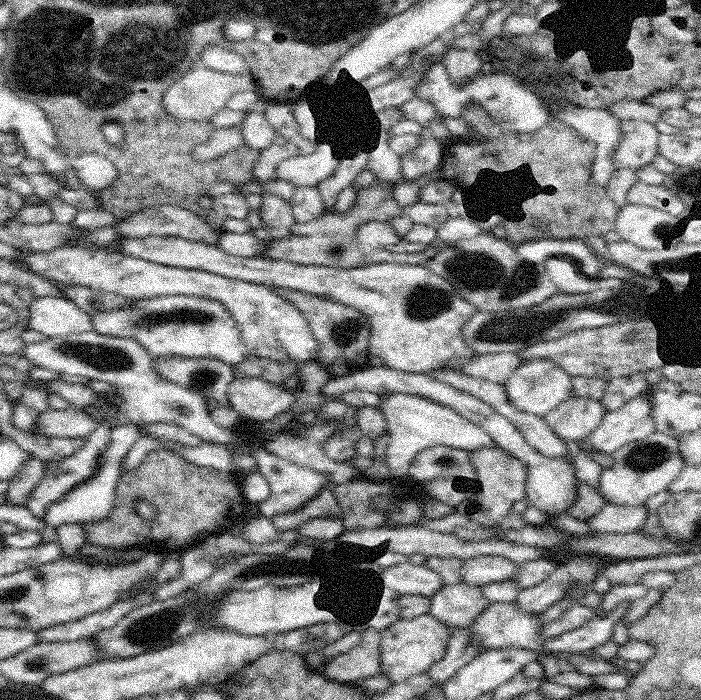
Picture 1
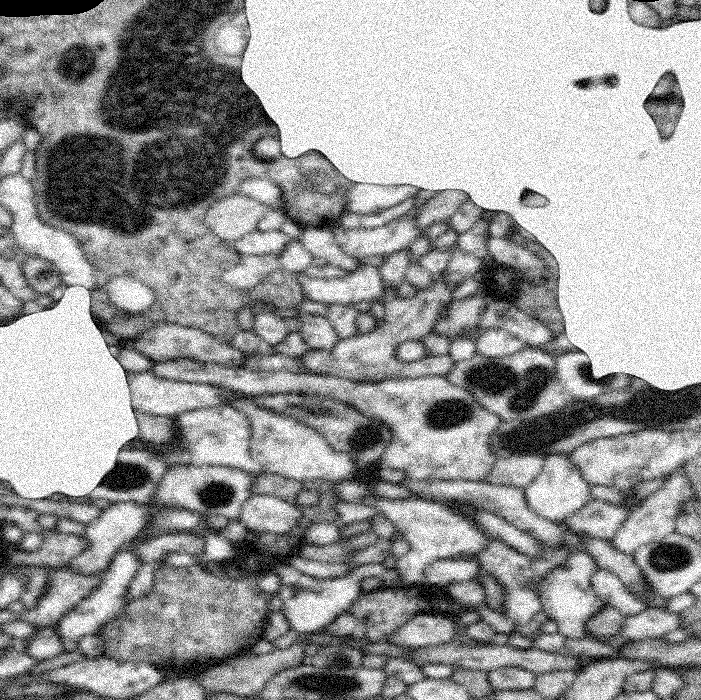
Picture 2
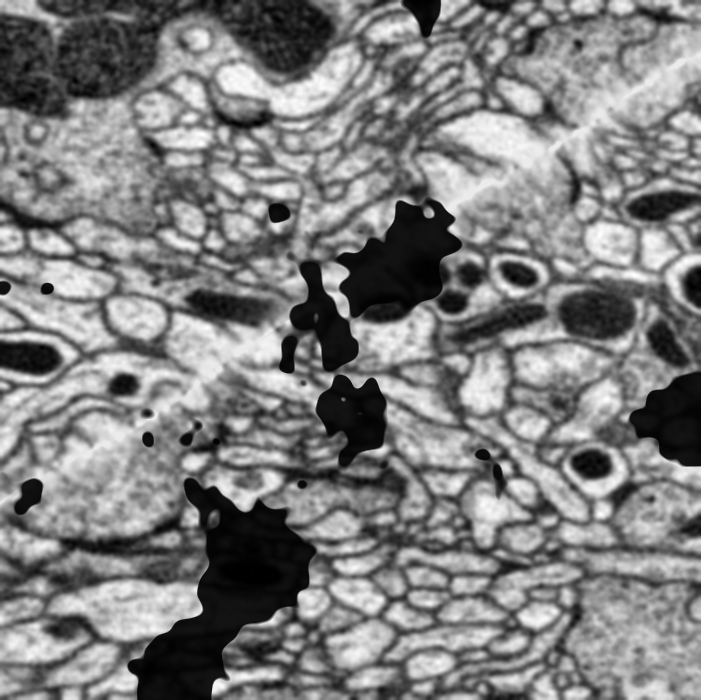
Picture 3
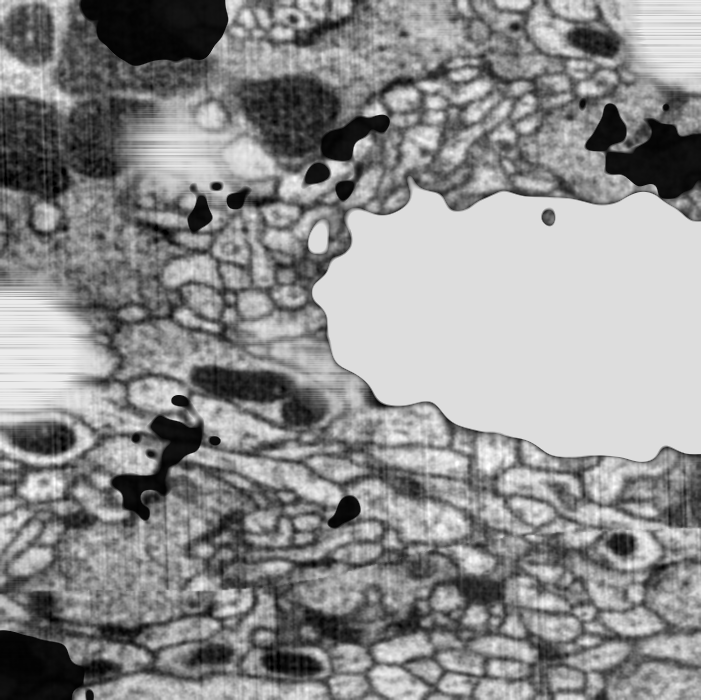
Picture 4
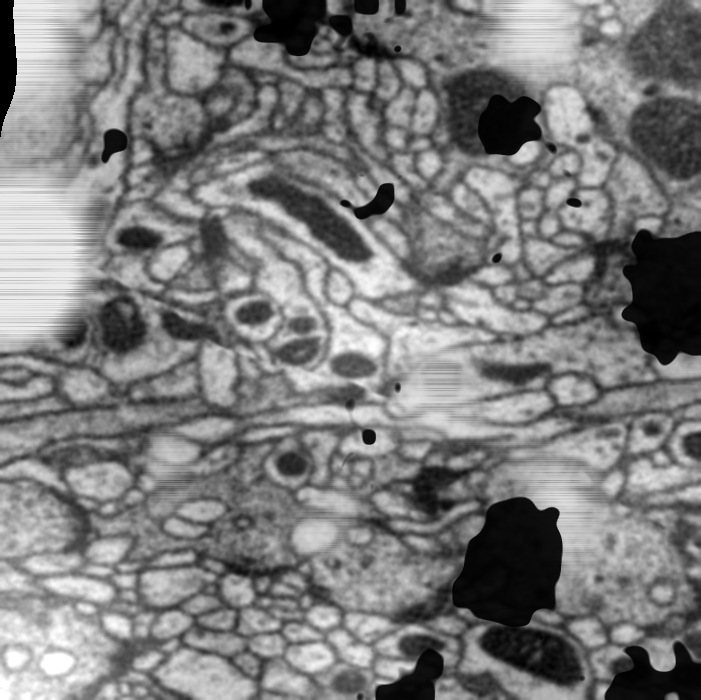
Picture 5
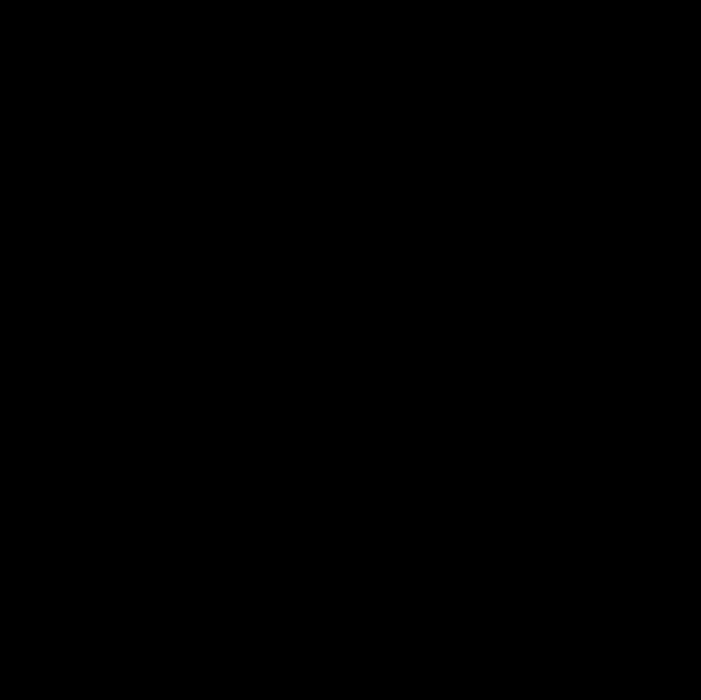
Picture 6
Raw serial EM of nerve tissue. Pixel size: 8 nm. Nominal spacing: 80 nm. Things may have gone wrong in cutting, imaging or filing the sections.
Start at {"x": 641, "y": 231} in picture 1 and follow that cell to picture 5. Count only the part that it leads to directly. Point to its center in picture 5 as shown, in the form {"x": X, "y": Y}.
{"x": 163, "y": 266}

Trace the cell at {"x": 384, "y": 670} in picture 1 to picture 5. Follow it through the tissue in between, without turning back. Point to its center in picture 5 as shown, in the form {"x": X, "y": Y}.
{"x": 276, "y": 676}

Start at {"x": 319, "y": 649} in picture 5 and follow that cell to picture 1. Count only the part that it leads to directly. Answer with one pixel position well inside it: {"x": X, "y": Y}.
{"x": 406, "y": 579}

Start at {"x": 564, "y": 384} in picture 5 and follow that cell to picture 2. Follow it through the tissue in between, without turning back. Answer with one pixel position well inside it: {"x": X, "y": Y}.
{"x": 220, "y": 435}

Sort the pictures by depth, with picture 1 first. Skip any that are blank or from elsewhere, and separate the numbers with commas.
1, 2, 3, 4, 5

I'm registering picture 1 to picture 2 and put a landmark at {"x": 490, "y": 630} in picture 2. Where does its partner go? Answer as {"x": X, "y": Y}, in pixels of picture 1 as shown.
{"x": 473, "y": 520}

